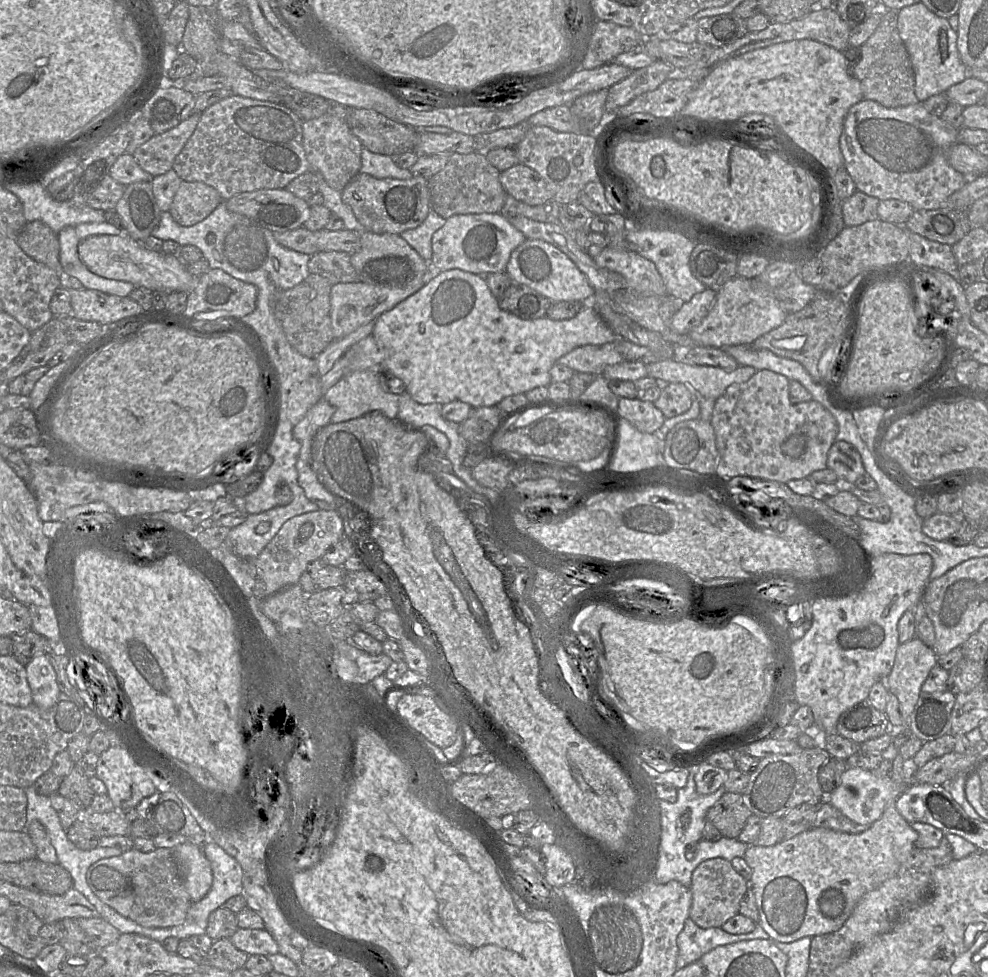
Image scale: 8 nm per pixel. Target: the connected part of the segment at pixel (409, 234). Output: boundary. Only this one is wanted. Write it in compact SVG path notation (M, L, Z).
M431 207L426 219L417 228L406 230L400 235L426 262L429 262L432 257L432 236L444 225L445 220Z

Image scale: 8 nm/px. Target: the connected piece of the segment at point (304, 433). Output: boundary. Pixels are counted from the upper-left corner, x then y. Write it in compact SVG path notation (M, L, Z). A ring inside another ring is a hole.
M321 398L312 406L299 423L293 428L293 436L301 444L301 450L311 449L312 441L317 432L330 423L335 408Z

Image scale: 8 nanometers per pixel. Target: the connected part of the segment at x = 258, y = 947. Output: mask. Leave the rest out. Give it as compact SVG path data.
M238 928L230 937L232 944L248 955L272 955L279 953L278 944L265 929Z

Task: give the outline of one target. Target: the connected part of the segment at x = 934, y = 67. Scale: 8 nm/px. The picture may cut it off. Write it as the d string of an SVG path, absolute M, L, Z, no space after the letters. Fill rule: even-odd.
M919 1L897 11L897 29L914 70L915 94L920 102L924 102L933 95L945 93L951 86L966 79L966 66L961 61L957 49L957 31L951 28L946 18L937 16Z

